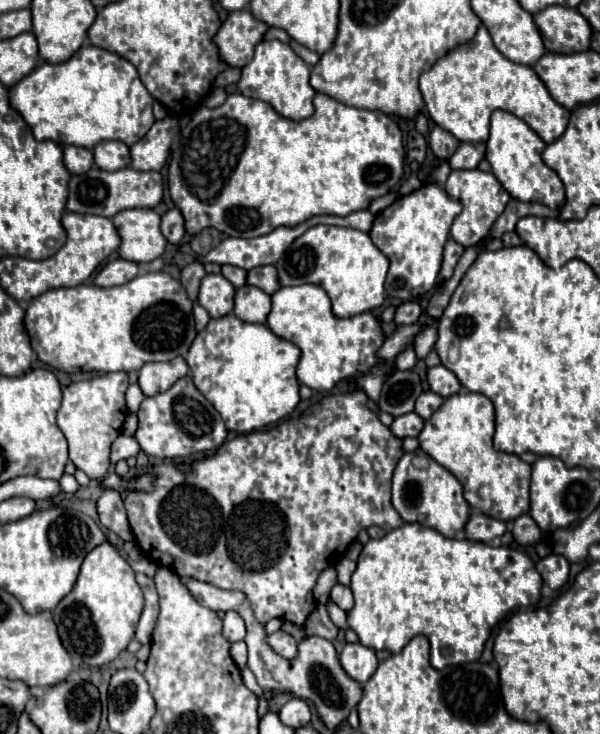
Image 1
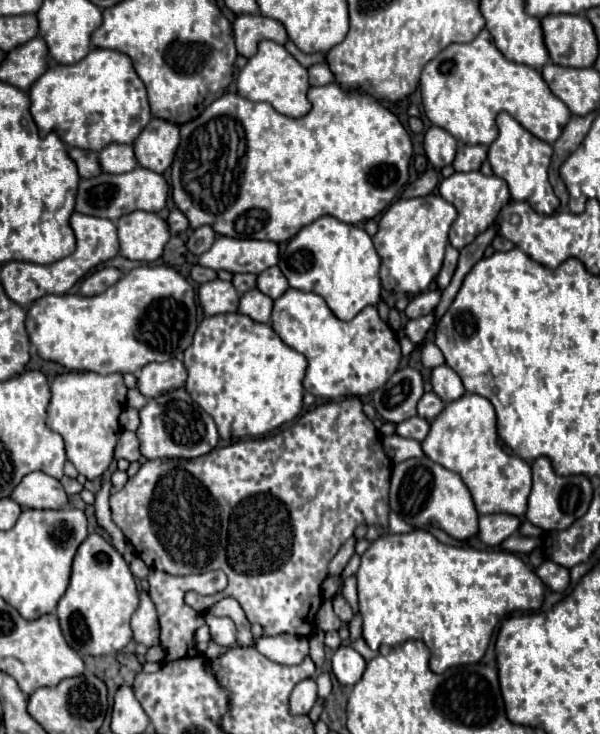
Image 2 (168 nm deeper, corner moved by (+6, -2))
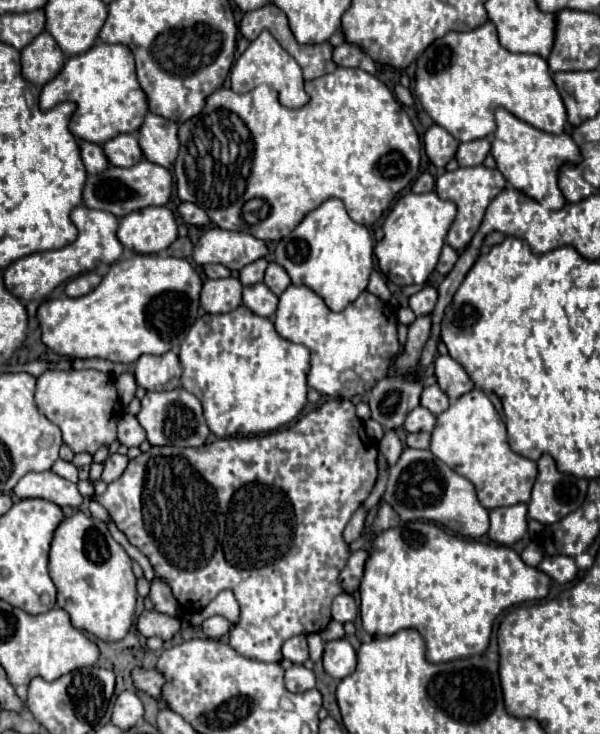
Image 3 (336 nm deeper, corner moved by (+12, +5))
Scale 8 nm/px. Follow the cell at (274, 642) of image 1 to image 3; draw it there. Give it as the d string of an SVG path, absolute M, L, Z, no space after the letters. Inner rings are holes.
M296 635L284 641L282 645L282 657L292 663L304 663L308 659L308 645L304 635Z

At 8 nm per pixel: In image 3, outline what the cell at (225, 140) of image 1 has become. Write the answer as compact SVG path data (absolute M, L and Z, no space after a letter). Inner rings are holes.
M338 67L336 71L322 75L318 79L306 81L306 93L310 95L310 101L300 107L300 109L288 109L282 107L276 99L276 91L270 89L268 85L260 85L250 93L238 95L232 89L218 89L214 91L208 99L206 99L206 107L202 109L200 117L190 119L186 123L182 123L178 127L178 139L180 139L180 151L178 157L174 161L174 177L176 177L176 193L182 201L190 201L198 207L202 207L210 221L220 227L220 229L228 229L228 231L248 231L258 239L264 241L274 241L274 239L282 239L286 235L290 235L294 231L294 227L300 223L300 219L316 209L322 201L336 197L344 203L348 215L352 221L368 225L372 221L376 221L392 203L392 199L396 197L398 191L402 191L404 187L408 187L416 175L418 175L418 165L420 165L420 139L418 133L406 113L406 109L394 99L394 95L388 91L388 87L378 81L374 75L368 75L362 69L346 69L346 67Z

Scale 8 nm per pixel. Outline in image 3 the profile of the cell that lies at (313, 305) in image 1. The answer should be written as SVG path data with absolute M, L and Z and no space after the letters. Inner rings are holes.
M290 285L278 299L280 301L274 319L276 331L284 339L310 349L308 387L328 397L352 399L354 395L366 393L384 375L388 375L392 359L400 353L396 335L398 321L396 309L392 305L382 303L372 293L364 291L344 311L334 313L314 291L304 285Z

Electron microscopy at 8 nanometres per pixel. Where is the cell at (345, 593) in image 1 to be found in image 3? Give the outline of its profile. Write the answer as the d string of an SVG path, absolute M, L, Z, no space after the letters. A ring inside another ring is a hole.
M342 593L334 599L332 603L332 619L340 621L340 623L346 623L346 621L354 621L356 617L356 603L350 595Z

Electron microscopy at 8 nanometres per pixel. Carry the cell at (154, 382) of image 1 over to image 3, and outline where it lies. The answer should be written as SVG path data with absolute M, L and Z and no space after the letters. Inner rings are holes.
M168 351L164 355L142 355L134 363L134 377L146 391L168 391L180 385L182 367L178 355Z

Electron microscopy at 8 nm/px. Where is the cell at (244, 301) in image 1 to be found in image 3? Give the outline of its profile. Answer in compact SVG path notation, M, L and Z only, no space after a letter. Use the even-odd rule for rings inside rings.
M256 283L256 285L244 287L242 303L244 303L252 313L256 313L256 315L260 315L260 317L270 317L270 315L276 311L278 297L276 297L264 283Z

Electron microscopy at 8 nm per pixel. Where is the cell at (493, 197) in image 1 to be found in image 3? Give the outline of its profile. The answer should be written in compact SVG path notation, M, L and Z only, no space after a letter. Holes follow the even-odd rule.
M476 165L476 167L460 167L456 171L446 171L444 175L440 175L436 179L436 193L438 197L442 199L450 199L456 203L458 207L458 213L456 213L456 219L446 235L446 241L456 249L456 251L462 251L472 235L478 231L480 227L480 221L484 217L484 211L486 207L492 203L492 199L506 187L506 179L502 177L502 173L498 169L488 169L484 165Z

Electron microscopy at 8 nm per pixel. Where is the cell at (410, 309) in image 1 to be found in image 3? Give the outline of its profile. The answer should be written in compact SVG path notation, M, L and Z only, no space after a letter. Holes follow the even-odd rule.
M426 285L422 291L414 293L408 303L410 303L410 309L416 313L416 315L424 315L424 313L430 313L436 305L436 299L438 299L438 291L432 287L432 285Z

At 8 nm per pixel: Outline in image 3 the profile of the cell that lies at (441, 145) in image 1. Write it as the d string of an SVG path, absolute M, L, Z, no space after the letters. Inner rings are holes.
M436 123L424 133L424 151L436 167L444 167L452 159L452 152L457 145L458 141Z

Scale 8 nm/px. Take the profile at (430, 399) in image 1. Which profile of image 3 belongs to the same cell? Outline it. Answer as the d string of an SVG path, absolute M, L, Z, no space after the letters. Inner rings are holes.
M430 385L422 391L422 397L420 397L420 405L426 407L430 413L434 415L440 415L442 411L448 409L448 397L440 391L438 385Z

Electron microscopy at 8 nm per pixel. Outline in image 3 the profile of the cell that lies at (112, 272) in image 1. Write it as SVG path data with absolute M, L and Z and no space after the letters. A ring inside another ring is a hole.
M88 271L84 275L78 275L74 277L72 281L68 281L66 285L66 295L68 297L80 297L80 295L86 295L88 291L92 291L98 283L102 281L102 277L94 271Z

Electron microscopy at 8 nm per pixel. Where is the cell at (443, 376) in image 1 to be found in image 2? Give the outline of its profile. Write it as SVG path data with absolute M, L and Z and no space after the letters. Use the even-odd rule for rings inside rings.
M446 364L432 370L432 388L446 404L458 400L464 394L464 384L460 376Z

